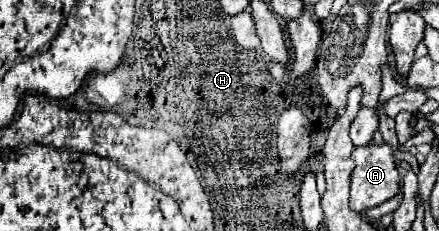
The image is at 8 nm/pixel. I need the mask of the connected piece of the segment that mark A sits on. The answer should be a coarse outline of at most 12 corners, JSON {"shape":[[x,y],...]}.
{"shape":[[389,144],[353,150],[351,208],[363,212],[399,192]]}

